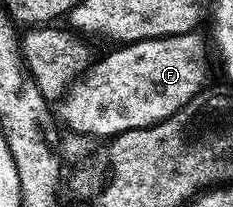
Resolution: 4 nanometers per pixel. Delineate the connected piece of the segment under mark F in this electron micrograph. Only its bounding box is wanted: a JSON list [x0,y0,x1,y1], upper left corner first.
[56,30,208,137]

